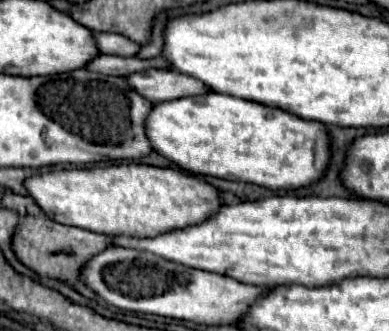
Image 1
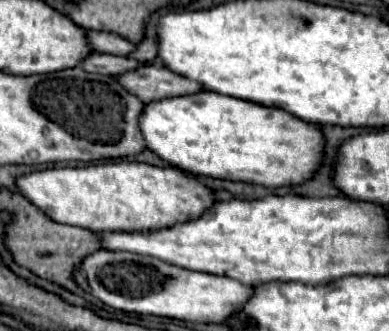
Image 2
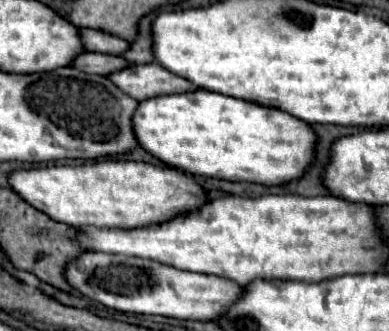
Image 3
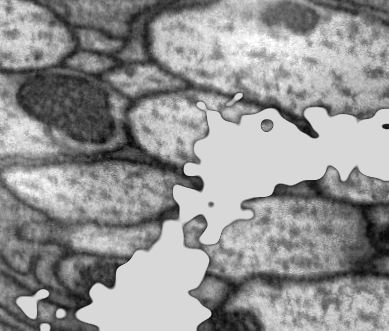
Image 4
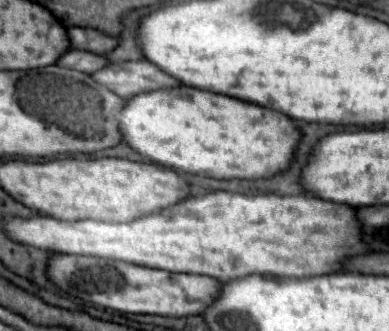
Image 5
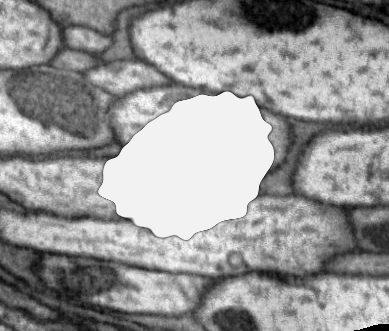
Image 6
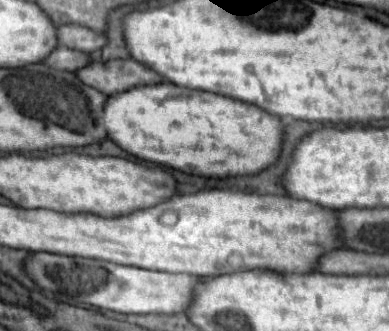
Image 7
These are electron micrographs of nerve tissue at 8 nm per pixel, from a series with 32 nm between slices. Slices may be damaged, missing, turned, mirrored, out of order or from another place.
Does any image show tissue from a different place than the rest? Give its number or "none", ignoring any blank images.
none

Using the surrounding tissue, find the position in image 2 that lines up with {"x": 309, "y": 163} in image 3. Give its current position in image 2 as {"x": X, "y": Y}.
{"x": 309, "y": 163}

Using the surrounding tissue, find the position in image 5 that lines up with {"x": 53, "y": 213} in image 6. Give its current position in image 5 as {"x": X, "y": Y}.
{"x": 53, "y": 213}

